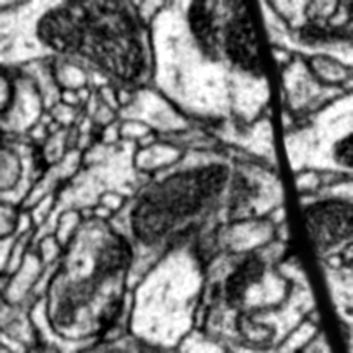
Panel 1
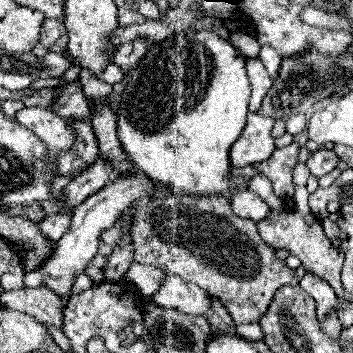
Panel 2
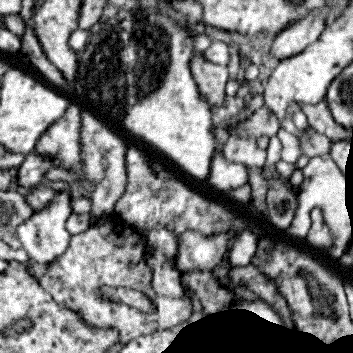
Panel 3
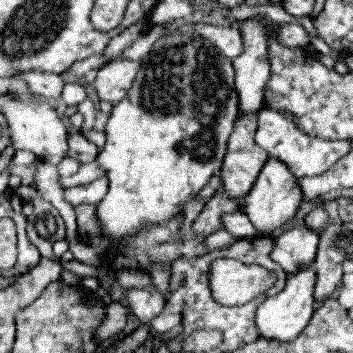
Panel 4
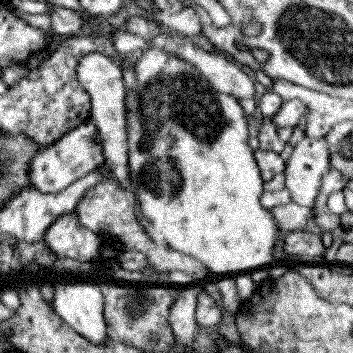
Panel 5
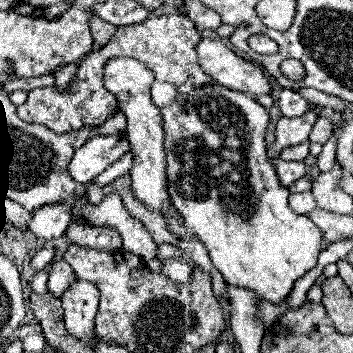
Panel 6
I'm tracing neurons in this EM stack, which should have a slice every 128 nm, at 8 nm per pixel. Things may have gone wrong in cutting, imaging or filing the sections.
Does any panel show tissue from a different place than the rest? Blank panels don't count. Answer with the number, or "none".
none

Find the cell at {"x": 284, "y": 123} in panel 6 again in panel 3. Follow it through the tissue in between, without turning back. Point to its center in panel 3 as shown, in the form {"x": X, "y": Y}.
{"x": 292, "y": 42}

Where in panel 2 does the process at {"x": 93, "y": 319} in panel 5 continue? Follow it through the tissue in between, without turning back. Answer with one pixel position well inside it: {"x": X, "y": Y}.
{"x": 70, "y": 257}

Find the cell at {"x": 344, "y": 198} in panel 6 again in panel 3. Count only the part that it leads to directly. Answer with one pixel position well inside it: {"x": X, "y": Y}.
{"x": 306, "y": 78}

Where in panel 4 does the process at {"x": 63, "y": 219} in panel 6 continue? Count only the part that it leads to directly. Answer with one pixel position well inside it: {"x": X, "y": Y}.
{"x": 344, "y": 175}

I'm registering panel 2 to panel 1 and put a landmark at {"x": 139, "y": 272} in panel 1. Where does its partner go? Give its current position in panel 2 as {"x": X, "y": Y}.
{"x": 255, "y": 316}

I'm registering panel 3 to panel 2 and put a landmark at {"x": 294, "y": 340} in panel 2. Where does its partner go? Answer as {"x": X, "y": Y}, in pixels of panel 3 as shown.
{"x": 293, "y": 260}

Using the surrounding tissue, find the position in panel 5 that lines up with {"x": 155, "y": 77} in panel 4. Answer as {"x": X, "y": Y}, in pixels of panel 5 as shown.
{"x": 197, "y": 86}

